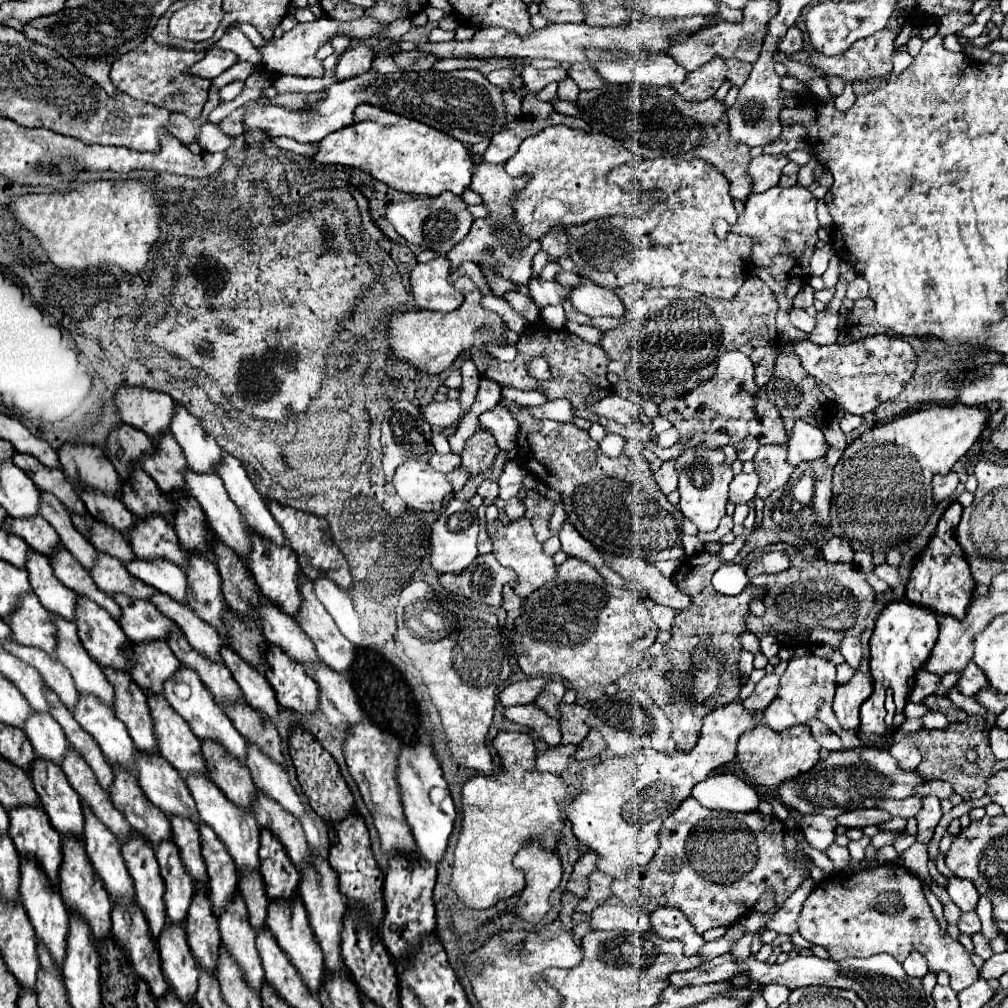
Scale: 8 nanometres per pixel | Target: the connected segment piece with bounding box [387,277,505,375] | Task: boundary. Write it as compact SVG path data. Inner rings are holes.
M461 277L455 281L457 289L465 295L465 301L459 309L453 313L433 313L433 311L407 311L407 313L393 313L387 325L387 339L389 339L389 351L395 359L405 361L413 367L417 367L423 373L439 375L445 371L461 351L477 347L483 349L487 341L493 341L497 345L503 345L501 339L493 339L485 333L485 327L495 329L495 333L505 331L505 323L499 315L485 311L481 307L481 293L475 287L475 283L469 277Z

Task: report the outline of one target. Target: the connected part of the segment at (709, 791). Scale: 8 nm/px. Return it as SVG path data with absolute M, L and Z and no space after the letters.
M711 775L693 787L695 797L703 807L713 811L757 811L759 795L737 775Z

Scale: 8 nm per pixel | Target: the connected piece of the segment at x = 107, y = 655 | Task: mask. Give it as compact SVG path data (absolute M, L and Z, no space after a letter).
M79 595L75 609L75 625L81 643L101 667L129 671L131 661L121 653L121 647L127 645L129 639L125 639L119 623L103 607Z

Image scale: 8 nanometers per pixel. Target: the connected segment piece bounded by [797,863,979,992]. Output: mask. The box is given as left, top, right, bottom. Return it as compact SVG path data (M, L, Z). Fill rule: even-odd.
M897 863L859 869L855 873L839 871L827 875L805 899L797 925L803 939L827 947L837 961L845 957L889 953L897 963L903 963L911 949L919 949L929 971L949 973L950 986L956 992L979 979L979 969L972 963L965 947L947 931L941 931L923 895L921 879ZM913 917L921 921L911 923Z

